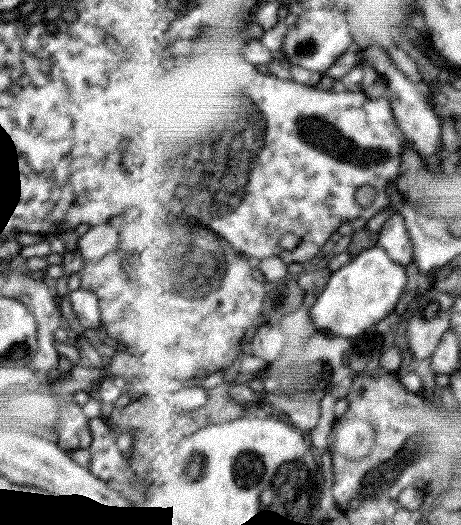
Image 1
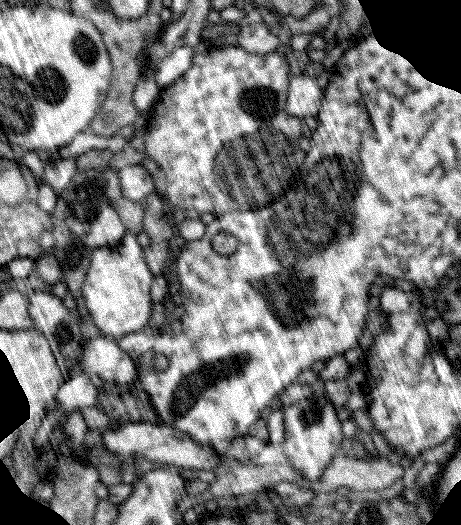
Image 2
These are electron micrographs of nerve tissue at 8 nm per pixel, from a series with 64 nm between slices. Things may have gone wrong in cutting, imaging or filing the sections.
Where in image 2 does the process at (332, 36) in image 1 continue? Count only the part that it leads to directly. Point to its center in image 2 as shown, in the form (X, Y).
(313, 433)

